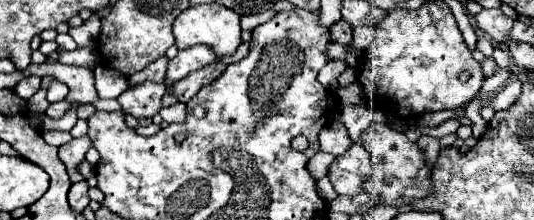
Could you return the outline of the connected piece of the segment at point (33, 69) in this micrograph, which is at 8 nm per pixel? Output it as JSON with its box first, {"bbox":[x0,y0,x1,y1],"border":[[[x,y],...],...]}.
{"bbox":[22,62,98,118],"border":[[[54,62],[54,64],[30,64],[22,74],[36,74],[36,76],[54,76],[58,78],[60,82],[66,82],[70,92],[68,96],[54,104],[54,106],[48,106],[48,116],[50,118],[62,118],[68,108],[74,104],[74,102],[94,102],[98,98],[96,94],[96,88],[94,88],[94,74],[92,70],[88,68],[80,68],[80,66],[66,66],[66,64],[60,64],[60,62]]]}

